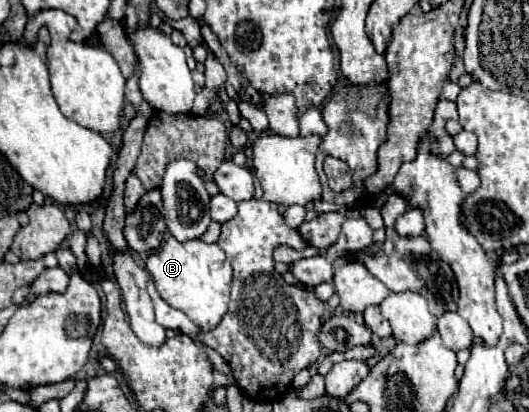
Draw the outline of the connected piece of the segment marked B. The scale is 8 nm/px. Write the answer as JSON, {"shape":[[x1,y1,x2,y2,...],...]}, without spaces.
{"shape":[[166,239,164,245,150,255,146,263,152,281,160,297,174,309,184,311,202,331,212,331,228,311,232,267,224,251,214,243,208,245,202,239,192,239,180,243,176,239]]}

